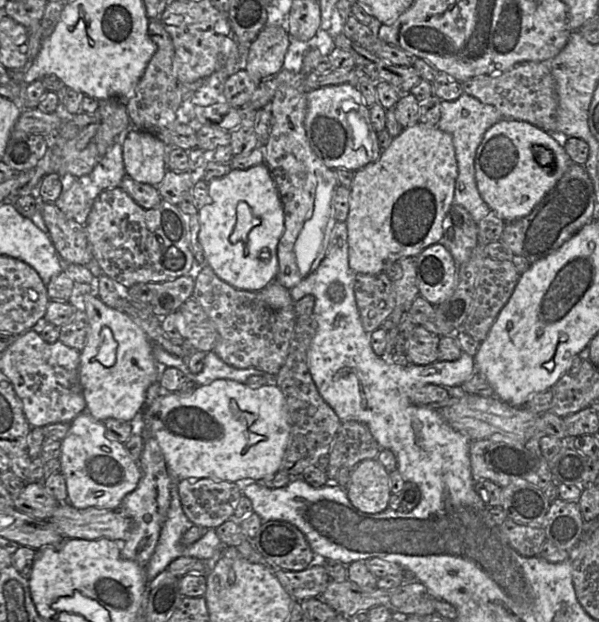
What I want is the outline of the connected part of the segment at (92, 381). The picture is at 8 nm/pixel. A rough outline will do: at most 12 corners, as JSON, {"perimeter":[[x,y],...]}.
{"perimeter":[[86,293],[79,382],[93,419],[130,422],[159,382],[153,343]]}

